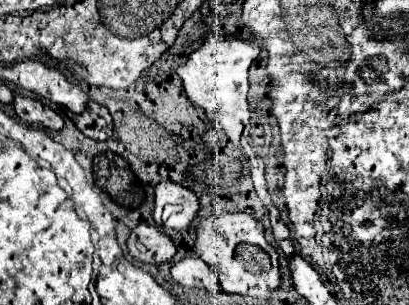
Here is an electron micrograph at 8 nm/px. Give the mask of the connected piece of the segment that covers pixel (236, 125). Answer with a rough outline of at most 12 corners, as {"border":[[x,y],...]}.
{"border":[[211,37],[177,69],[187,99],[251,147],[247,71],[259,47]]}

